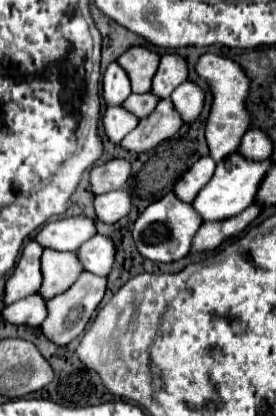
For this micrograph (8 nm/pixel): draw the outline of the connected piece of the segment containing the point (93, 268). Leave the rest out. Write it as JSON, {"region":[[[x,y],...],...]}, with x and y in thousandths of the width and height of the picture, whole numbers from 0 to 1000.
{"region":[[[344,563],[286,596],[286,625],[315,654],[388,663],[417,635],[417,582],[395,567]]]}

